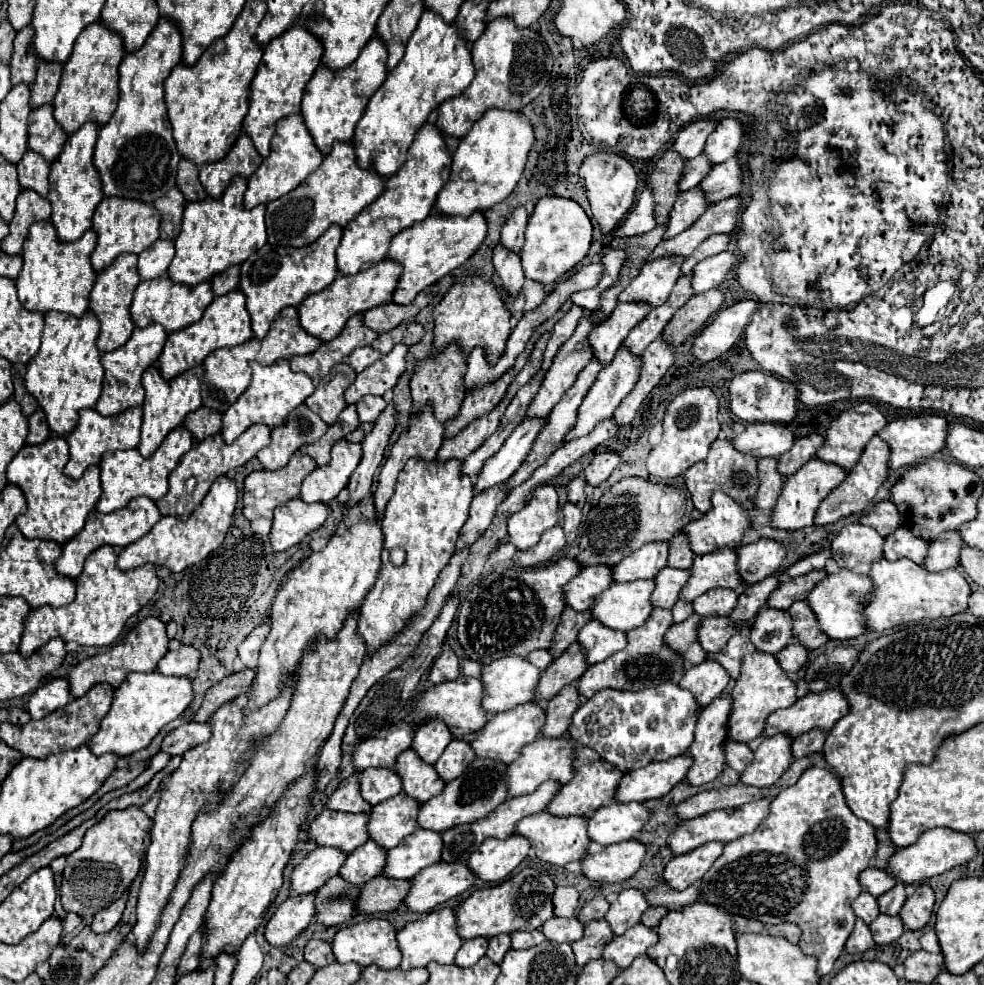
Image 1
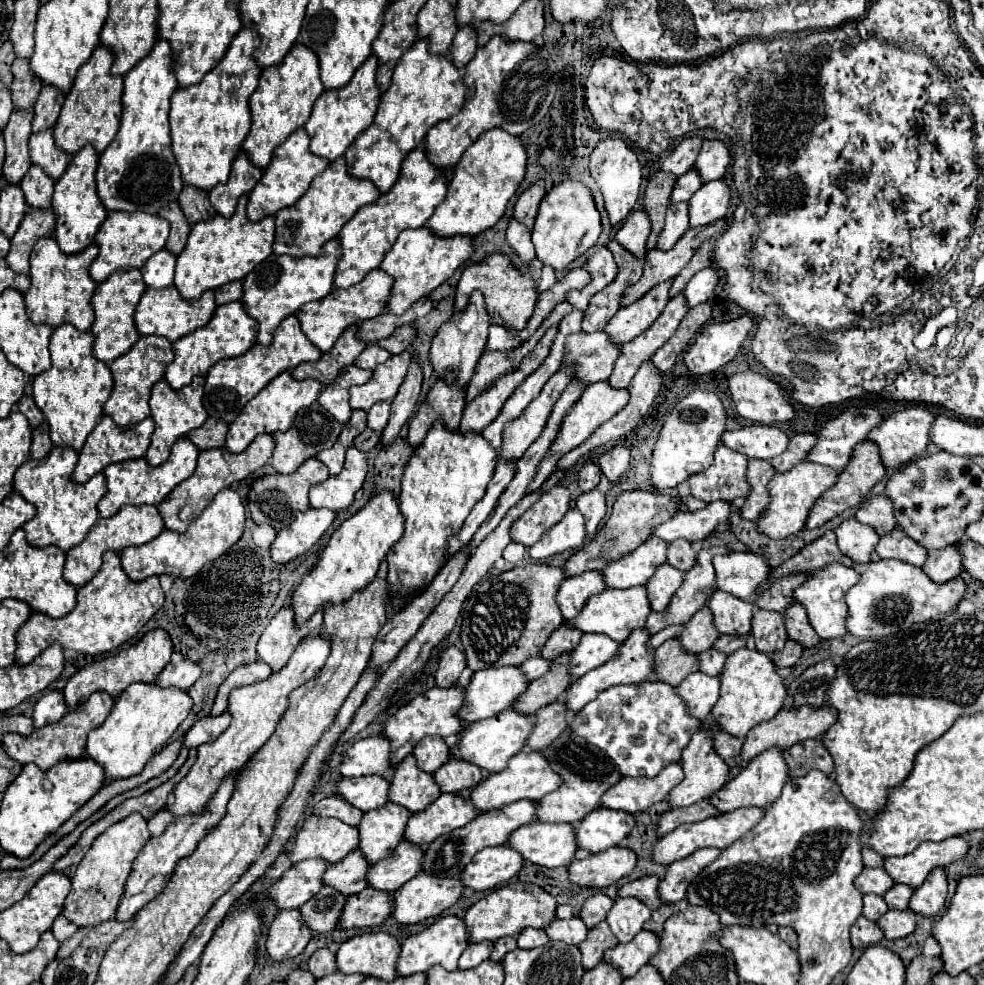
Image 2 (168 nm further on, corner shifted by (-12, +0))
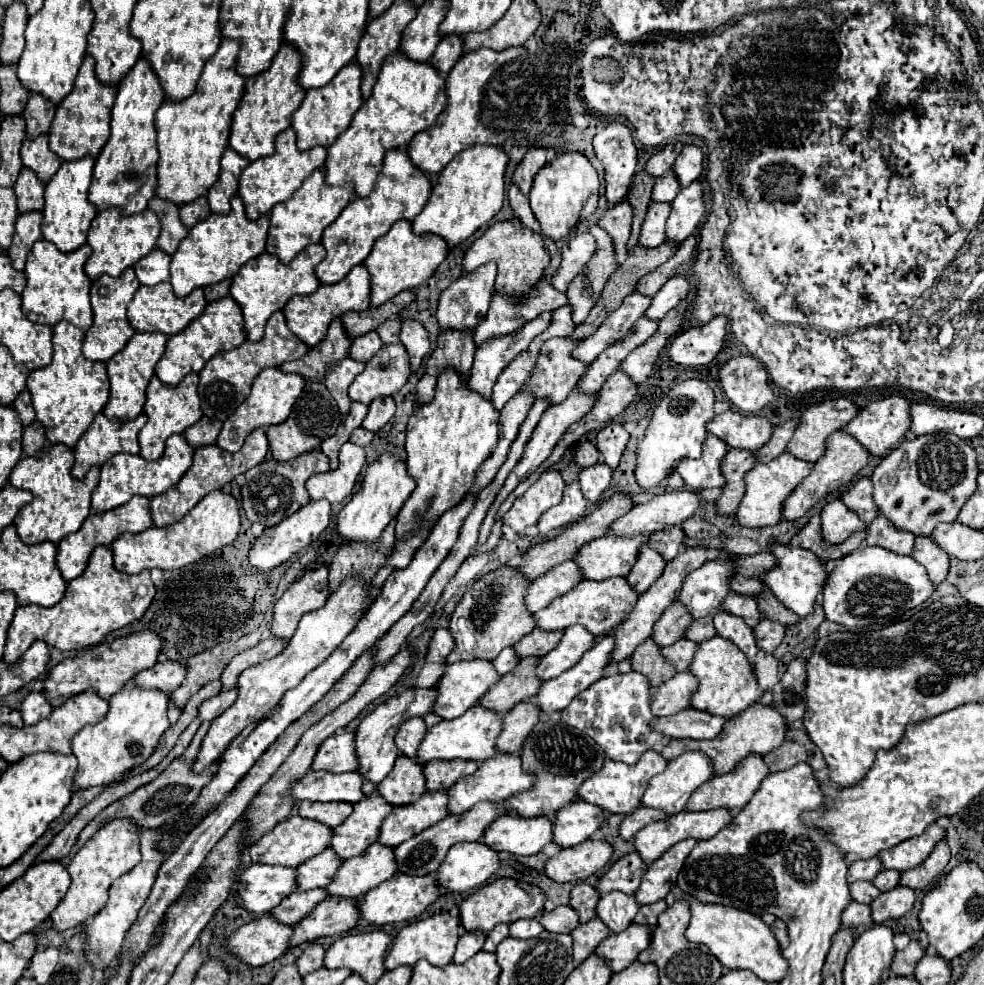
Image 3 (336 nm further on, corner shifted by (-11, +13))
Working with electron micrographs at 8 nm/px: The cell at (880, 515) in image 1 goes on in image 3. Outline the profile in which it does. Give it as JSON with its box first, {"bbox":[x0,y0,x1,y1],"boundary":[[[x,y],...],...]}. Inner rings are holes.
{"bbox":[841,478,879,524],"boundary":[[[859,478],[851,488],[843,490],[841,500],[847,508],[857,512],[861,516],[861,520],[865,520],[867,524],[871,524],[873,518],[877,518],[877,514],[879,514],[879,508],[873,500],[873,482],[871,482],[871,478]]]}

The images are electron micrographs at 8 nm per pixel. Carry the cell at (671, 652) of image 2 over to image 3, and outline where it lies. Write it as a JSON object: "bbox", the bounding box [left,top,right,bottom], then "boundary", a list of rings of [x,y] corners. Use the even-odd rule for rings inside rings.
{"bbox":[633,638,675,686],"boundary":[[[647,638],[641,642],[633,652],[633,670],[645,674],[653,686],[663,684],[671,676],[675,676],[675,668],[667,664],[667,660],[661,656],[661,646],[655,644],[653,638]]]}

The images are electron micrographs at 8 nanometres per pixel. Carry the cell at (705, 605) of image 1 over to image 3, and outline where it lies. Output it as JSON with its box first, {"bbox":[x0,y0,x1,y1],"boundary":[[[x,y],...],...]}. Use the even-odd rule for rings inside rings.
{"bbox":[713,610,757,662],"boundary":[[[717,610],[713,616],[713,624],[715,624],[715,630],[719,636],[737,644],[749,656],[749,660],[755,662],[757,646],[755,646],[753,630],[745,624],[745,620],[741,620],[741,616],[729,616],[729,612]]]}

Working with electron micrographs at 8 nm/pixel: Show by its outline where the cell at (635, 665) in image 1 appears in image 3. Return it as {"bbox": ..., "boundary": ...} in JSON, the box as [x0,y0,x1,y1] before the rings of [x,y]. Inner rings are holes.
{"bbox":[537,636,613,714],"boundary":[[[603,636],[589,652],[585,652],[581,664],[569,668],[553,680],[547,680],[537,694],[537,704],[543,710],[543,714],[565,710],[581,690],[589,688],[589,684],[603,678],[611,666],[613,648],[613,636]]]}

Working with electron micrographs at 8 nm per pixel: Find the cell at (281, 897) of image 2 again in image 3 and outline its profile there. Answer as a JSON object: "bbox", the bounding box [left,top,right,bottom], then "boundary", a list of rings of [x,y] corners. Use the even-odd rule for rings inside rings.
{"bbox":[237,864,297,916],"boundary":[[[251,864],[241,872],[237,884],[241,906],[261,916],[297,890],[297,868]]]}

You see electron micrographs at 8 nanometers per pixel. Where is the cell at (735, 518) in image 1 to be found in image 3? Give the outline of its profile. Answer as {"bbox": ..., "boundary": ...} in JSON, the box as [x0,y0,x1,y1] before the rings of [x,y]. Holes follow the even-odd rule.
{"bbox":[613,490,699,536],"boundary":[[[675,490],[655,496],[647,504],[635,506],[631,512],[613,522],[613,534],[635,536],[653,534],[665,526],[681,526],[699,508],[699,494],[689,490]]]}

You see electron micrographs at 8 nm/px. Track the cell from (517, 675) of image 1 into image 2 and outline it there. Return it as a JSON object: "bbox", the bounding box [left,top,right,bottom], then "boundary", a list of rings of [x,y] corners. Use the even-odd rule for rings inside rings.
{"bbox":[458,667,528,723],"boundary":[[[488,667],[472,675],[464,689],[464,703],[458,717],[474,723],[510,707],[526,689],[528,681],[516,667]]]}

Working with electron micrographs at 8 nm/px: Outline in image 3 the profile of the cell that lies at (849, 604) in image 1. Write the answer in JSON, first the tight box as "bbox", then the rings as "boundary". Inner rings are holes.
{"bbox":[761,544,829,618],"boundary":[[[773,544],[771,552],[775,554],[779,568],[763,574],[761,580],[797,616],[801,616],[801,618],[809,616],[821,596],[821,588],[825,586],[825,580],[829,578],[829,572],[825,570],[825,562],[821,562],[819,556],[815,556],[813,552],[809,552],[805,548],[787,548],[781,544]]]}

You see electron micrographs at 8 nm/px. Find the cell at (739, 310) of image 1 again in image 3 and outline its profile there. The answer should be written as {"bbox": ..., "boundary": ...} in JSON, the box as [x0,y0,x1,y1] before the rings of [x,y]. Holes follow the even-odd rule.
{"bbox":[669,316,729,366],"boundary":[[[715,316],[703,326],[681,332],[669,346],[669,356],[681,366],[703,366],[709,364],[721,350],[729,320]]]}

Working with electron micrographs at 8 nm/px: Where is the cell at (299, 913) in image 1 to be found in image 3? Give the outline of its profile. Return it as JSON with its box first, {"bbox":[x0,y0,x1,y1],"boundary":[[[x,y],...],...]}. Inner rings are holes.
{"bbox":[227,912,293,966],"boundary":[[[269,912],[235,930],[235,934],[227,940],[227,948],[245,964],[263,966],[287,952],[291,936],[293,926],[273,920],[273,914]]]}

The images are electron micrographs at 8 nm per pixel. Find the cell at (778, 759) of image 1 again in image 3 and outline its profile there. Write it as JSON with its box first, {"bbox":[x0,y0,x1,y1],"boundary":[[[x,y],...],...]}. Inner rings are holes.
{"bbox":[687,754,769,812],"boundary":[[[749,754],[745,760],[737,764],[737,768],[729,774],[713,776],[705,784],[701,784],[689,798],[687,810],[701,812],[713,808],[741,810],[761,786],[761,780],[769,776],[765,768],[763,756]]]}

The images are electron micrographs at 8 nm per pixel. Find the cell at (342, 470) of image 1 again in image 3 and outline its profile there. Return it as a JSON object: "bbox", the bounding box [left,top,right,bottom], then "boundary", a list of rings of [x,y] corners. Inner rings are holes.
{"bbox":[307,442,365,504],"boundary":[[[345,442],[339,452],[339,468],[311,476],[307,480],[307,492],[311,500],[325,498],[331,504],[343,502],[353,492],[353,486],[363,466],[365,450],[353,442]]]}

